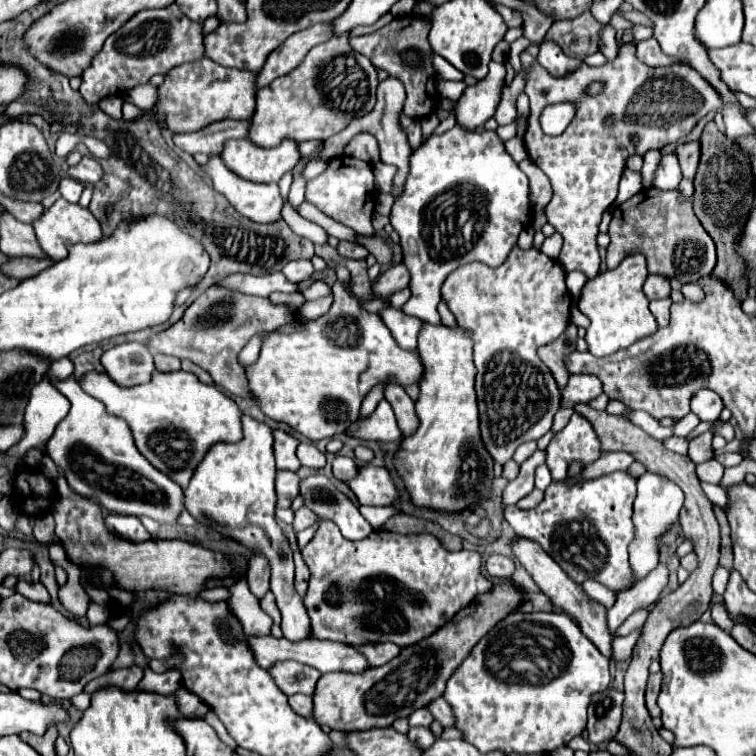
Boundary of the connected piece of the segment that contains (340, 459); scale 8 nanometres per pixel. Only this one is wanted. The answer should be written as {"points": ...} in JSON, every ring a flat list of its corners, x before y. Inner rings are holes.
{"points":[[336,454,332,463,332,471,338,480,351,481,358,474,358,466,353,458]]}

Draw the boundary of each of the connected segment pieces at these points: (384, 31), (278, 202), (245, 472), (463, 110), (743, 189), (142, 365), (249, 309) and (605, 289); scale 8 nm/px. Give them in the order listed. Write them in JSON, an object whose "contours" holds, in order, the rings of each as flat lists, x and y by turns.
{"contours":[[[407,15,401,19,393,19,389,25,381,27,379,31,375,31,371,35,349,39,353,49,357,49,365,57,369,57,369,61,375,67,385,69,391,77,401,79,401,83,405,85,405,91,407,91,403,113,411,119,427,117,439,105,439,95,437,95,437,87,435,87,435,69,433,69,433,49,427,41,427,33,429,33,429,21,425,21,423,17,417,17,417,15]],[[211,157,203,171,213,179,213,189,219,191,243,217,255,223,275,223,281,219,285,205,277,183,257,185,233,175,225,169,221,157]],[[243,415,241,423,243,423,243,439,241,441,215,443,213,447,209,447,209,451,205,453,203,461,193,471,193,477,185,489,185,507,197,519,199,519,199,511,205,513,205,517,209,517,213,523,217,523,217,529,221,535,227,535,227,537,247,545,251,551,263,553,269,559,271,591,275,593,277,607,279,607,281,617,283,617,281,619,283,637,289,641,303,641,303,639,313,637,313,633,309,627,309,615,303,609,303,599,293,587,293,549,289,547,289,541,285,539,283,531,279,529,279,525,275,521,275,471,277,469,275,469,275,459,273,459,273,435,265,423,261,423,249,415]],[[491,61,487,77,481,79,477,85,465,89,465,93,455,105,457,123,465,131,475,131,487,119,493,117,501,97,503,79,505,79,505,65]],[[709,121,701,135,701,163,695,173,693,209,717,245,717,265,713,269,713,277,721,279,733,291,739,303,745,299,745,281,741,281,741,261,733,257,733,237,737,237,737,229,741,227,741,221,745,221,745,213,749,213,753,207,751,183,749,159,717,129,713,121]],[[121,343,111,347,101,357,103,369,119,385,139,385,139,381,149,381,155,371,151,349,145,343]],[[209,287,203,295,197,297,197,301,193,301,187,307,181,321,177,321,163,333,153,335,151,341,147,341,147,345,153,351,193,361,195,365,203,367,213,377,213,381,227,389,229,393,255,401,255,395,249,389,245,377,245,369,237,363,237,353,245,347,249,337,257,335,259,331,275,331,277,327,289,323,291,319,293,317,285,307,271,305,269,299,247,297,237,291]],[[633,253,621,261,621,265,613,271,599,273,593,281,585,283,581,291,579,309,589,317,591,325,587,327,585,341,589,343,589,351,595,357,605,357,623,349,637,339,651,335,657,331,657,321,649,311,649,299,643,293,643,283,647,279,647,259,641,253]]]}

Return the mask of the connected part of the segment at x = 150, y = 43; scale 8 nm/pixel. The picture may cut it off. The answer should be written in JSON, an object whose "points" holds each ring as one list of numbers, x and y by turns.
{"points":[[177,5,163,9,139,11,121,29,105,41,101,53,81,75,81,95,91,105,109,95,123,95,127,89,147,83,153,75,163,75,169,69,203,57,203,23,185,17]]}

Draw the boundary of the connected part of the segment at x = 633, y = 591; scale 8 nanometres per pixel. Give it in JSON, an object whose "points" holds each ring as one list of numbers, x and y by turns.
{"points":[[659,563,647,577,639,579,631,589,617,593,615,605,607,611,607,625,611,631,617,631,617,627,637,609,649,607,655,603,661,595,661,591,667,585,669,567,665,563]]}

